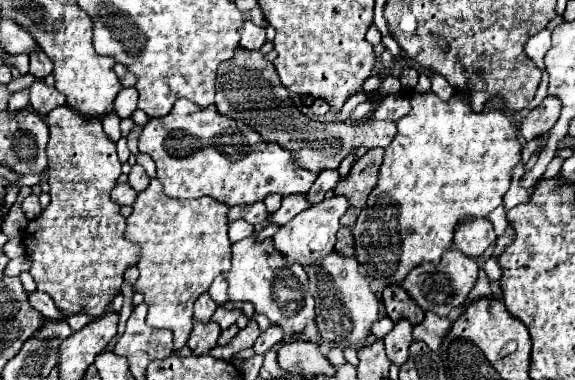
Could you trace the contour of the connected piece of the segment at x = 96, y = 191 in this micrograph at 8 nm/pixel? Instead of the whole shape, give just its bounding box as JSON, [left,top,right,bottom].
[22,106,140,318]

